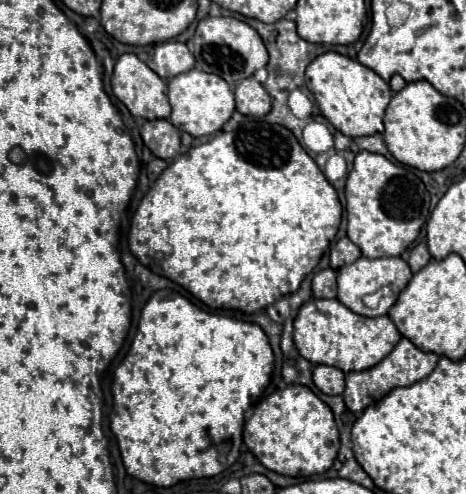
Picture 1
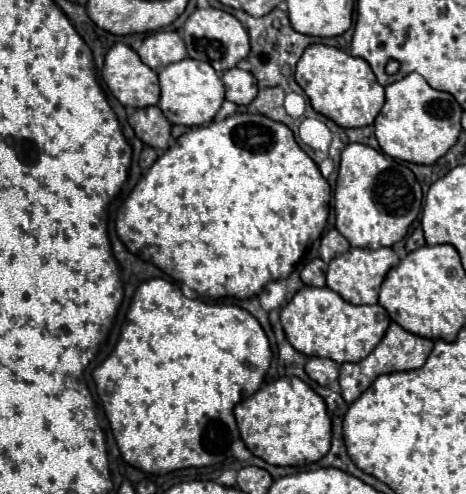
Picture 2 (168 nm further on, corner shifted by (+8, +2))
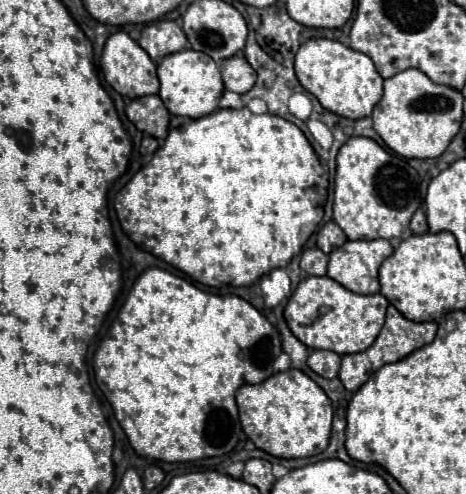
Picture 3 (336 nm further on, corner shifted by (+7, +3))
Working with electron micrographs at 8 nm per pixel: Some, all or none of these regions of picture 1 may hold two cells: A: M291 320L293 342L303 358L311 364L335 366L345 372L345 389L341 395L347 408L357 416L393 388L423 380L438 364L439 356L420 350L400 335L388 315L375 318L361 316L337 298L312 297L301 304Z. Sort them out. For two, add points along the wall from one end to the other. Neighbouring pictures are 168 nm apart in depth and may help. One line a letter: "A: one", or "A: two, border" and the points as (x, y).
A: two, border (402, 336), (391, 350), (374, 365), (360, 371), (347, 371), (345, 373)

